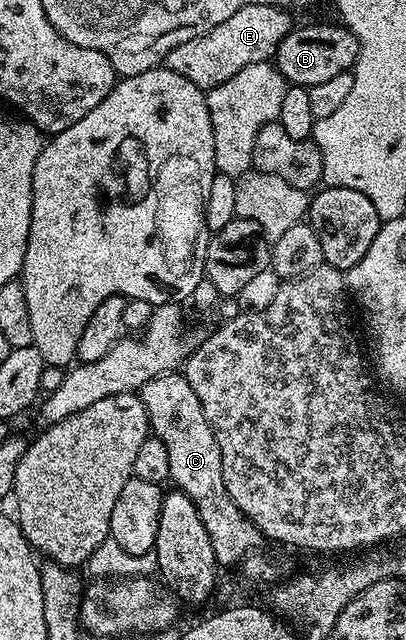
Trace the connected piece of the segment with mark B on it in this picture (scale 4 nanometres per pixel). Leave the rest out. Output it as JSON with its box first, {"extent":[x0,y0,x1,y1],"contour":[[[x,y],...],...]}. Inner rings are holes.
{"extent":[274,23,360,86],"contour":[[[339,23],[336,24],[312,24],[309,28],[300,29],[297,27],[282,38],[274,55],[274,63],[289,85],[311,86],[318,82],[327,82],[330,78],[334,78],[334,74],[342,74],[356,67],[356,59],[360,57],[358,38],[349,28],[345,28]]]}

